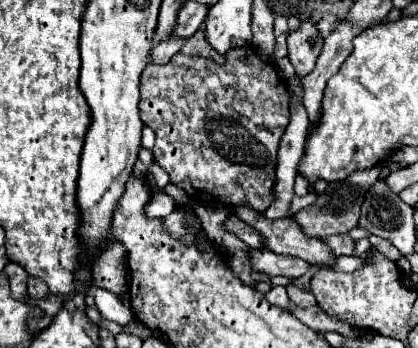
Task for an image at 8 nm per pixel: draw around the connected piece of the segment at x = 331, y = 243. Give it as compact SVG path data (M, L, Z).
M331 235L323 239L323 243L333 251L333 255L351 255L353 253L353 239L349 235Z

